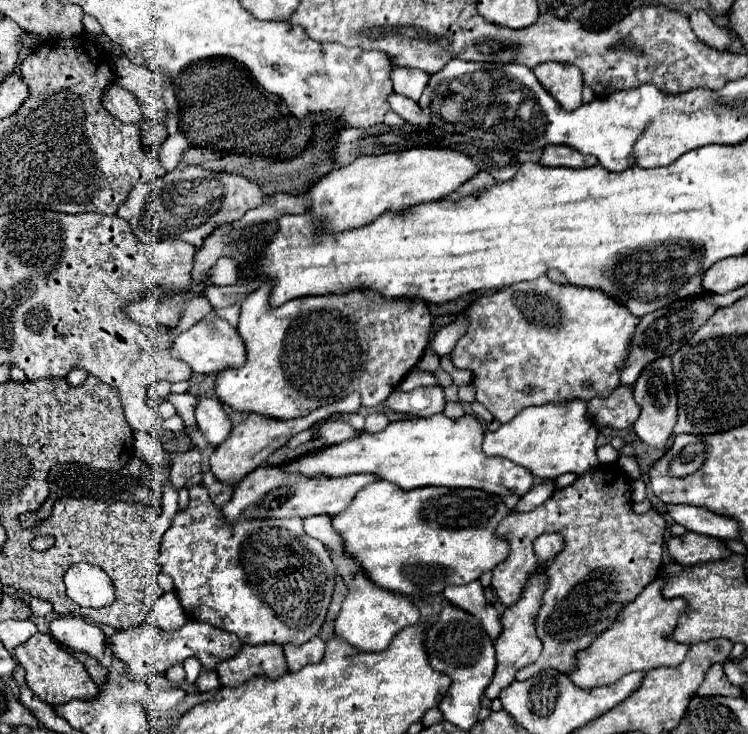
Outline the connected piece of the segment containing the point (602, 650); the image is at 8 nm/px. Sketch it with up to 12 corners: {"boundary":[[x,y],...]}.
{"boundary":[[654,580],[568,674],[580,688],[676,666],[668,638],[686,602]]}

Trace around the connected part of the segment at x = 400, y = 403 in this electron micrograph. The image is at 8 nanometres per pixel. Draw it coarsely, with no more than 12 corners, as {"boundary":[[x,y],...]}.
{"boundary":[[440,386],[394,390],[384,406],[398,414],[434,416],[446,406]]}

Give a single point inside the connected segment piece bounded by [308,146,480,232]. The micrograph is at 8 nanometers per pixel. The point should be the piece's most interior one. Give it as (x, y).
(353, 196)

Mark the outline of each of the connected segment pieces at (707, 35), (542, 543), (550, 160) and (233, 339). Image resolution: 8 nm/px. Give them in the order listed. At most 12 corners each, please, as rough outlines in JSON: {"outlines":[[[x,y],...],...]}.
{"outlines":[[[692,10],[690,24],[700,42],[728,52],[730,28],[716,26],[704,10]],[[540,536],[536,556],[548,562],[562,548],[562,536]],[[546,146],[544,166],[582,168],[598,160],[570,146]],[[210,312],[174,338],[194,374],[246,360],[238,330]]]}

